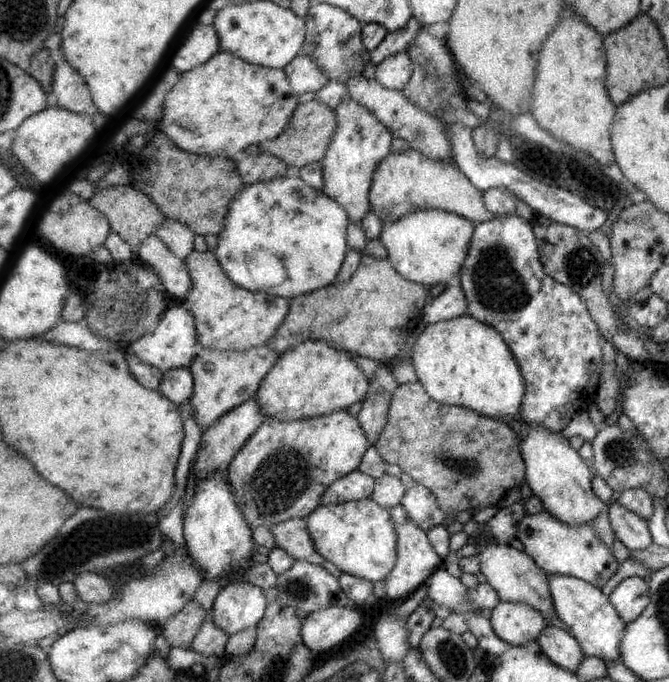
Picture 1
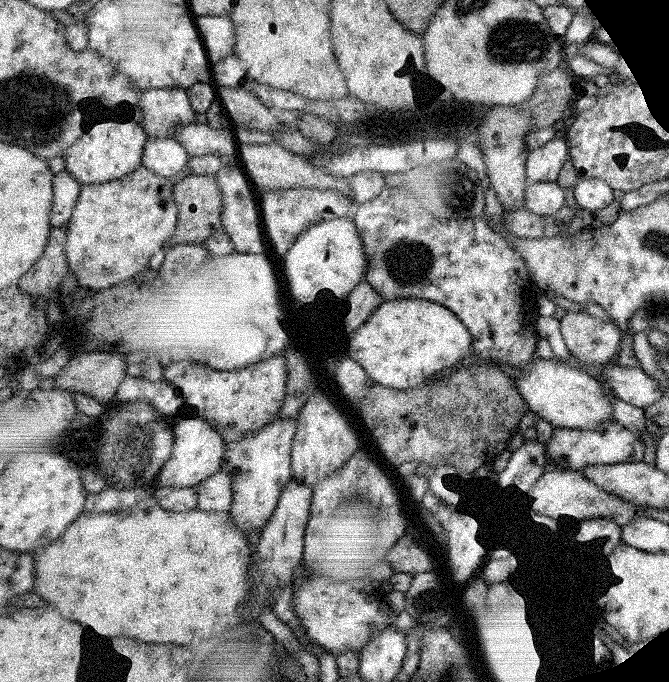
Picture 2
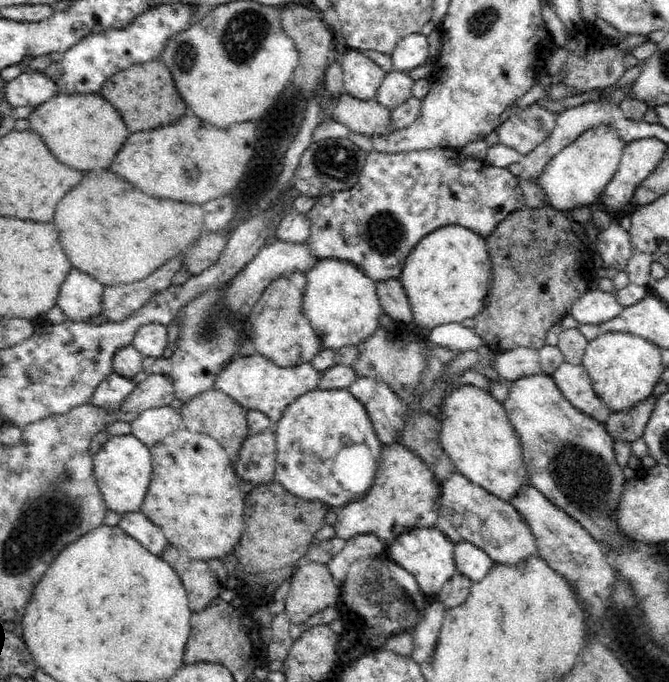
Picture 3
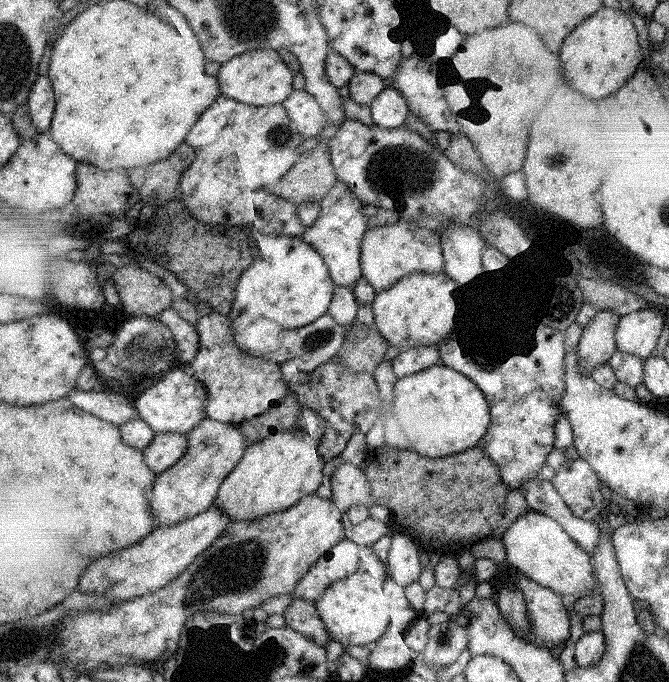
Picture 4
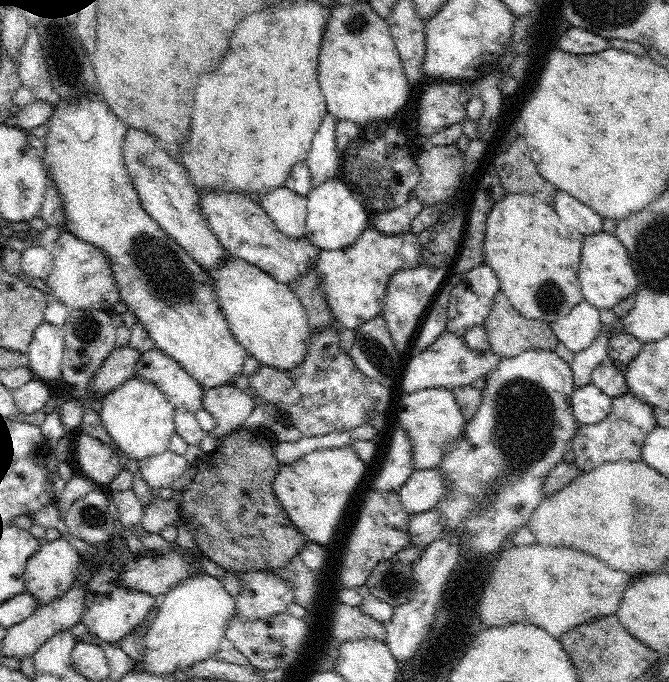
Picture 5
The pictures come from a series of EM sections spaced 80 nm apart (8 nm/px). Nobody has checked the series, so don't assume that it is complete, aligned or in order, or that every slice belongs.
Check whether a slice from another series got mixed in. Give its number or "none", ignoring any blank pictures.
none

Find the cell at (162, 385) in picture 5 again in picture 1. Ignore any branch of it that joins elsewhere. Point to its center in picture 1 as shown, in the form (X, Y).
(358, 487)

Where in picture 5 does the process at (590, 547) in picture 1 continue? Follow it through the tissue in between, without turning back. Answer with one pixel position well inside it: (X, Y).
(111, 612)

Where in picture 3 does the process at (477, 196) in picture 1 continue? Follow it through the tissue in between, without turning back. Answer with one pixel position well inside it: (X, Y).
(276, 326)

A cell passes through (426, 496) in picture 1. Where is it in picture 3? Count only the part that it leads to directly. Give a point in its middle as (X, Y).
(594, 306)

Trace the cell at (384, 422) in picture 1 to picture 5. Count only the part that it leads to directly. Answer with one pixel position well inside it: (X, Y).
(230, 406)

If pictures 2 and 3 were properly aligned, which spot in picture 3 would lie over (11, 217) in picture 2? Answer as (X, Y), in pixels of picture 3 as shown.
(132, 586)

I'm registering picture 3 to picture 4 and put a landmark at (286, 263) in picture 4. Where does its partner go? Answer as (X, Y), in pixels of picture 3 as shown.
(306, 434)

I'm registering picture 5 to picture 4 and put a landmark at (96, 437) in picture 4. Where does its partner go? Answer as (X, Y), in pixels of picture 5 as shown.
(293, 139)

